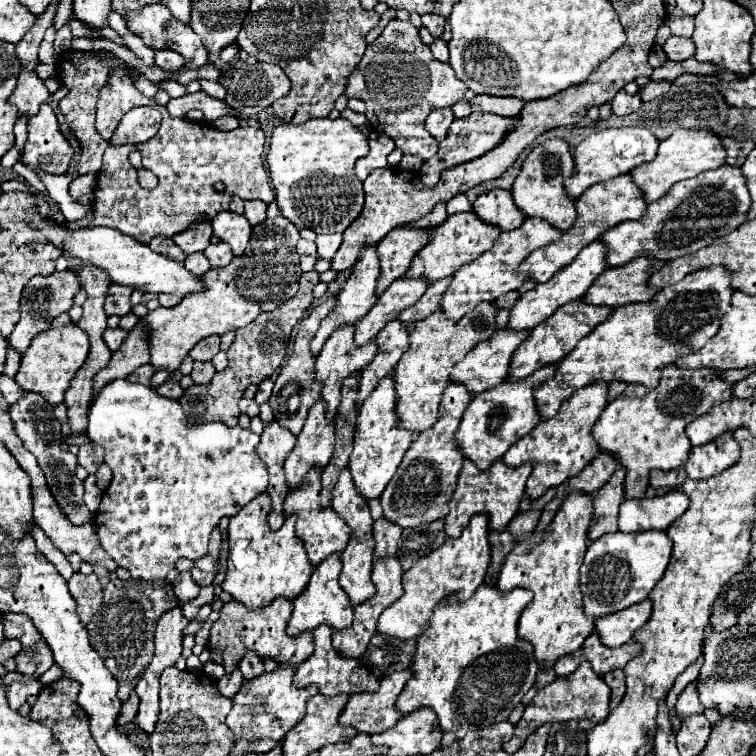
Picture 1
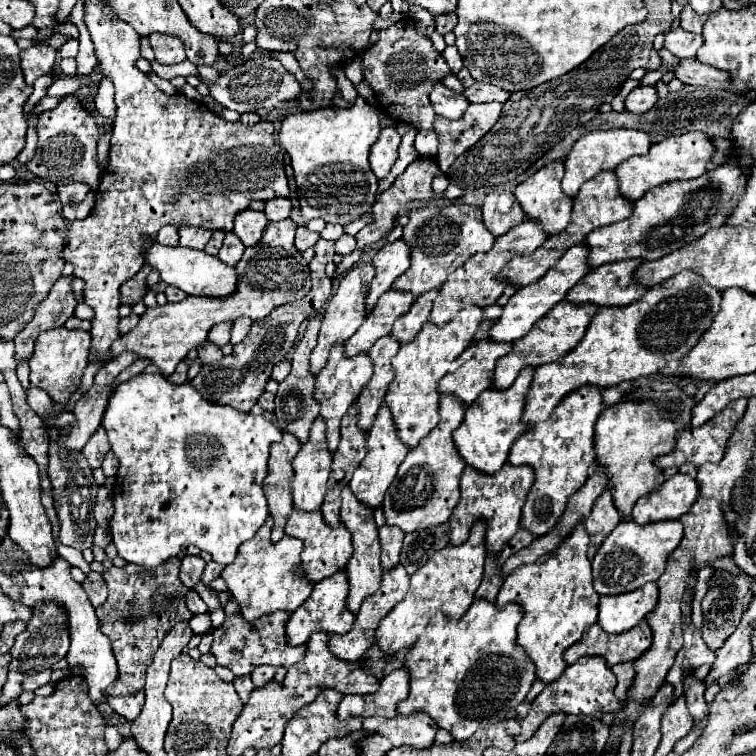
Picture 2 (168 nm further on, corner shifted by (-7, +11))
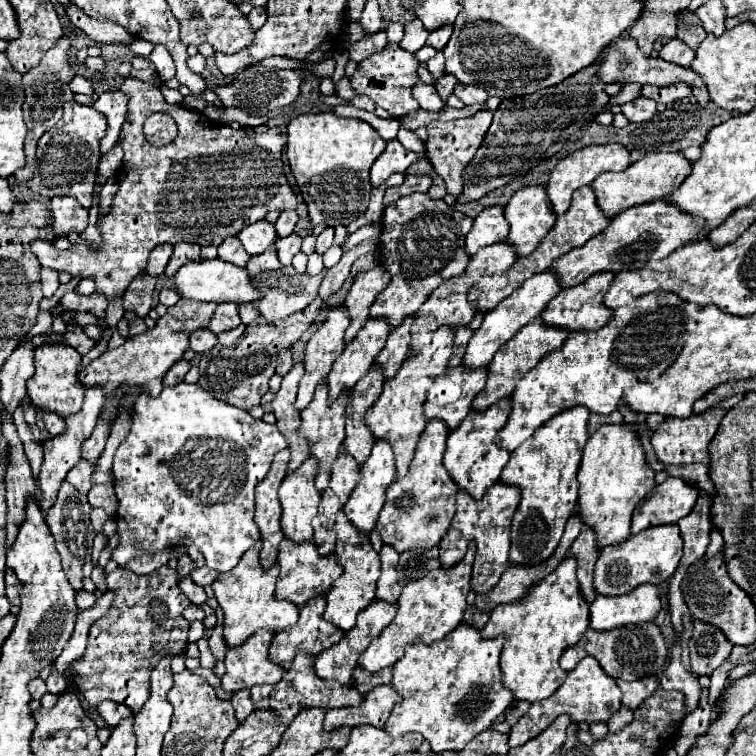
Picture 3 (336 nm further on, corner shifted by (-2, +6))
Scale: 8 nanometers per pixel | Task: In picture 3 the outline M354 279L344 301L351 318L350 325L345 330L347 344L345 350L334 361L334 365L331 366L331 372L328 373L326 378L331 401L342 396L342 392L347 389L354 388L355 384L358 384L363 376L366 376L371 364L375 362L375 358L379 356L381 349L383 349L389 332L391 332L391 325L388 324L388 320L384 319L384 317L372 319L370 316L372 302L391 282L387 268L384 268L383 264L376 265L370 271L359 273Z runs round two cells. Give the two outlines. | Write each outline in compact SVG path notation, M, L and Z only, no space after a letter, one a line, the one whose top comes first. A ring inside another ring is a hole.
M383 264L376 265L370 271L359 273L353 280L344 305L348 308L351 322L345 330L346 343L354 339L370 316L372 302L391 282L391 277Z
M369 316L363 328L346 344L345 350L331 366L331 372L326 378L331 401L342 396L342 392L347 389L354 388L366 376L371 364L383 349L389 332L391 325L388 320L384 317L372 319Z

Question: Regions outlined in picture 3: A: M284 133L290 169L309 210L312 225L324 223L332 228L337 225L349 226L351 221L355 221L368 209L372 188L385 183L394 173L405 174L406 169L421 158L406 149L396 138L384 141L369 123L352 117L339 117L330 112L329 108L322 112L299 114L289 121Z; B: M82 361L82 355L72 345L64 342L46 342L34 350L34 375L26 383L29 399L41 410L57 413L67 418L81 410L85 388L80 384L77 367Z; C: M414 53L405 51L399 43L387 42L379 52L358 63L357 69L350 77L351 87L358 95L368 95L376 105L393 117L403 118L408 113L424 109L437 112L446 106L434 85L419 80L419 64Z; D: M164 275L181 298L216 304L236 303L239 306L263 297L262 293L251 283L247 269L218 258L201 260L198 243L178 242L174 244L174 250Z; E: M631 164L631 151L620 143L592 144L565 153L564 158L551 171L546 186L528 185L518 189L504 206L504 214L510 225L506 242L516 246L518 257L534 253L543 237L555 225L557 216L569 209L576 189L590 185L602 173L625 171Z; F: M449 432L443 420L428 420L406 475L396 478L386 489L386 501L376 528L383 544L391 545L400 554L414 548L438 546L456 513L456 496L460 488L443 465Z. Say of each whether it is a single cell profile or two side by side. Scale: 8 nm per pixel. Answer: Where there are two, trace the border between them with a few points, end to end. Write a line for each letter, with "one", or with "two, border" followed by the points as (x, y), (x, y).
A: two, border (386, 141), (384, 148), (374, 159), (369, 170), (369, 182), (372, 187)
B: one
C: two, border (418, 79), (414, 83), (411, 92), (420, 107)
D: two, border (200, 260), (188, 260), (169, 279)
E: two, border (546, 186), (550, 205), (557, 215)
F: one

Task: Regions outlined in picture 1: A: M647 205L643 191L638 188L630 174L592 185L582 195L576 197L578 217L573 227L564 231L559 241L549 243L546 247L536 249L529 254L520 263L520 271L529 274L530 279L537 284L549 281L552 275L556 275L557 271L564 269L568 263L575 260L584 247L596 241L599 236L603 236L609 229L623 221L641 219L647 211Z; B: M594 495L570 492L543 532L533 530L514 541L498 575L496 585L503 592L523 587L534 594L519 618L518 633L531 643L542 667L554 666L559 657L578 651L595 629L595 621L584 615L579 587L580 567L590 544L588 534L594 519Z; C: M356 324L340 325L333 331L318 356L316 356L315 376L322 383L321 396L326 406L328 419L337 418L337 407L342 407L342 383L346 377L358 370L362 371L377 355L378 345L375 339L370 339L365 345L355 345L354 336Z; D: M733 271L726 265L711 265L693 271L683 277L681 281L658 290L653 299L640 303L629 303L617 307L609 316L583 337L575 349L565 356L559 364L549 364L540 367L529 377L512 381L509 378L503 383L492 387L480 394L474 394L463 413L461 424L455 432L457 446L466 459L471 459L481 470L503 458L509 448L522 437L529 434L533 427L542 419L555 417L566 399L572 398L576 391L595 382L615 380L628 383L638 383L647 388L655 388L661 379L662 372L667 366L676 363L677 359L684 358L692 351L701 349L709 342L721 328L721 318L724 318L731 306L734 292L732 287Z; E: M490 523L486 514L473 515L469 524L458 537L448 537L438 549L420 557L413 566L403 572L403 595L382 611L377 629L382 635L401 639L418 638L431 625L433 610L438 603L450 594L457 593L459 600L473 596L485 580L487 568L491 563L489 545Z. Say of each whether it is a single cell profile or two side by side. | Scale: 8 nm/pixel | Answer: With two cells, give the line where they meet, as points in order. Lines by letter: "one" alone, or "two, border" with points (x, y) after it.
A: one
B: one
C: one
D: two, border (556, 364), (555, 374), (542, 382), (533, 392), (537, 410), (542, 418)
E: one

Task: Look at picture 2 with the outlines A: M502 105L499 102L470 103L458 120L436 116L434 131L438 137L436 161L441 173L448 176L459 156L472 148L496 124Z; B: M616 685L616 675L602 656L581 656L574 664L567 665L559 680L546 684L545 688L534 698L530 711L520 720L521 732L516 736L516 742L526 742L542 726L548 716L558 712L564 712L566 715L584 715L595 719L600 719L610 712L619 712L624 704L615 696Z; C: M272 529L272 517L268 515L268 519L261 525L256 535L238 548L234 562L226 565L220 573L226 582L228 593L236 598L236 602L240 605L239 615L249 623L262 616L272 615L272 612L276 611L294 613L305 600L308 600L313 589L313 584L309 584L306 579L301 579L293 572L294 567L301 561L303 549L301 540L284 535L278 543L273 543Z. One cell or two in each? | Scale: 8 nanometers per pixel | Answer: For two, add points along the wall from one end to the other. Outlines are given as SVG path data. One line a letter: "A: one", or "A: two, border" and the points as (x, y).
A: one
B: one
C: one

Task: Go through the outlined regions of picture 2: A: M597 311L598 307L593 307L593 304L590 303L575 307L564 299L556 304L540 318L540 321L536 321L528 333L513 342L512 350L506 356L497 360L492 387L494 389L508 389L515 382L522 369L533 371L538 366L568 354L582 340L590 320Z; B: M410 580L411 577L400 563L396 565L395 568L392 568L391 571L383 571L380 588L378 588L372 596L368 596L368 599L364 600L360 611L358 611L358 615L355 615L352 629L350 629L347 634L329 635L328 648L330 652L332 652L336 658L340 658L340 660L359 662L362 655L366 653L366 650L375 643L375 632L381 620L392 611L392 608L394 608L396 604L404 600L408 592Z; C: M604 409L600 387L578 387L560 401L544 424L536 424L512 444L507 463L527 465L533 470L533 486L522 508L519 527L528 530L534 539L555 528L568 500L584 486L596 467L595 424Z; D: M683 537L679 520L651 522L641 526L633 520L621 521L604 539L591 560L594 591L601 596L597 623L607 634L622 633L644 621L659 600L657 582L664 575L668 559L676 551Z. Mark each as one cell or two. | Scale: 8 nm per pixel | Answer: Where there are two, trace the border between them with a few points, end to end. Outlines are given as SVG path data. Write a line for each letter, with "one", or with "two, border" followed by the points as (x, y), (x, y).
A: one
B: one
C: one
D: two, border (656, 583), (646, 582), (632, 591), (607, 594), (601, 597)

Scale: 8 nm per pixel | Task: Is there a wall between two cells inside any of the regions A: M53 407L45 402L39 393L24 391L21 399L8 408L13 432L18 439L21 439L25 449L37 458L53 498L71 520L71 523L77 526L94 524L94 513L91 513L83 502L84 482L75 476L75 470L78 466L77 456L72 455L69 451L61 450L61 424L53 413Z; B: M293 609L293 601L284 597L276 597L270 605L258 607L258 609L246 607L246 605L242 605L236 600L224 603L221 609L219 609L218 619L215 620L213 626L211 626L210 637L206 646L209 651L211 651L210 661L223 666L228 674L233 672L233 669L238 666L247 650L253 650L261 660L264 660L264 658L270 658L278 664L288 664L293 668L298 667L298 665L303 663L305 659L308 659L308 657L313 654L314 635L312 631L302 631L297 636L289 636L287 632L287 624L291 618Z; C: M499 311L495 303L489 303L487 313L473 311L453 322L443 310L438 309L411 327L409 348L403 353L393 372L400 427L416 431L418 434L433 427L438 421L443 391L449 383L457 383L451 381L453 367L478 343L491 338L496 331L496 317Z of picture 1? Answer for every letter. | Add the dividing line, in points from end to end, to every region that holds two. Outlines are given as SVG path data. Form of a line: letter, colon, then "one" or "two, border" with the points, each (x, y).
A: one
B: one
C: one

